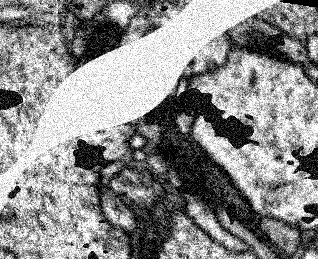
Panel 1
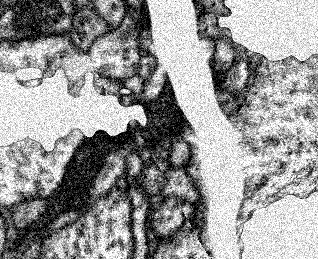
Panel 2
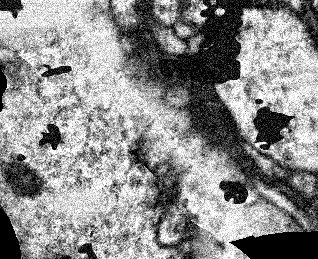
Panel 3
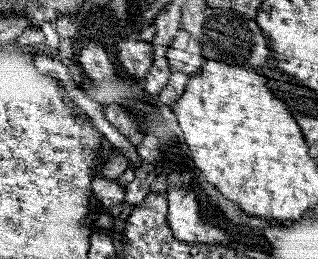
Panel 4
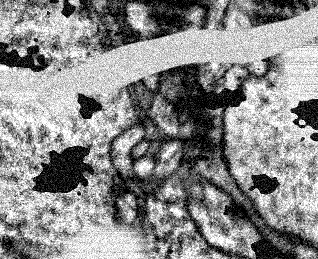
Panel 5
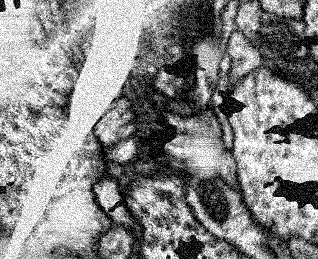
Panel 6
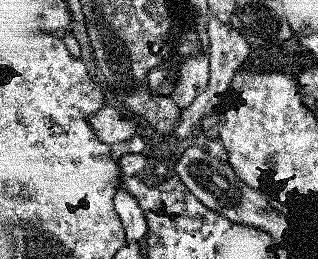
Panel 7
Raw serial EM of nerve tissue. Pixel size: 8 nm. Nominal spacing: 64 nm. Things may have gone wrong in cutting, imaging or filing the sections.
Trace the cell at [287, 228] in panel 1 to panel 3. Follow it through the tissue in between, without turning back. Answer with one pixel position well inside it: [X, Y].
[305, 182]

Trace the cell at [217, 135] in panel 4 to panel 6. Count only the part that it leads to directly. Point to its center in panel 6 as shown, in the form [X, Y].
[279, 162]

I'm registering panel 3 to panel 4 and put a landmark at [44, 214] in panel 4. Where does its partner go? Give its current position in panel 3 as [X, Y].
[118, 210]

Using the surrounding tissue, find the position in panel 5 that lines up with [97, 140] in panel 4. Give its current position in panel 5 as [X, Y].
[131, 127]

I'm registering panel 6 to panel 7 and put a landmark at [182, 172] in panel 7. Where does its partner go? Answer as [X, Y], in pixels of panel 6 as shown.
[182, 180]

